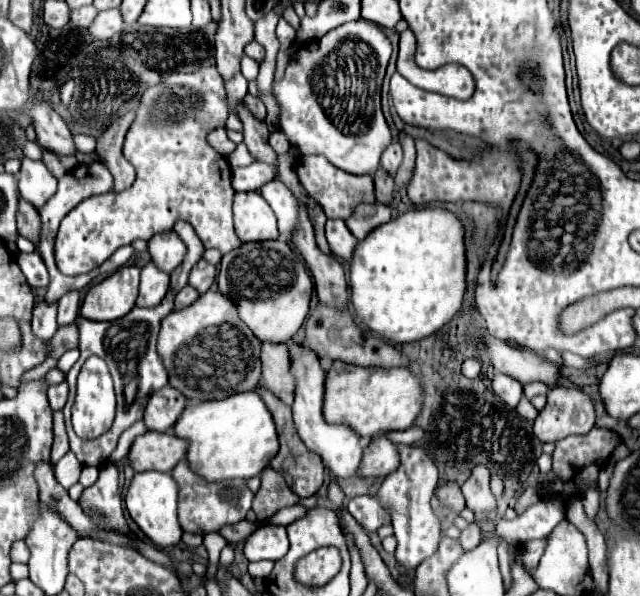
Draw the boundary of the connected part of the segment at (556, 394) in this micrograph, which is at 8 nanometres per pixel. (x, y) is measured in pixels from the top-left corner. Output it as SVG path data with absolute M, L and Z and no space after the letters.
M557 385L547 393L547 405L539 411L535 423L533 423L533 433L541 443L555 443L561 441L569 435L585 435L595 427L595 407L593 401L587 393L583 393L577 387L565 387Z

